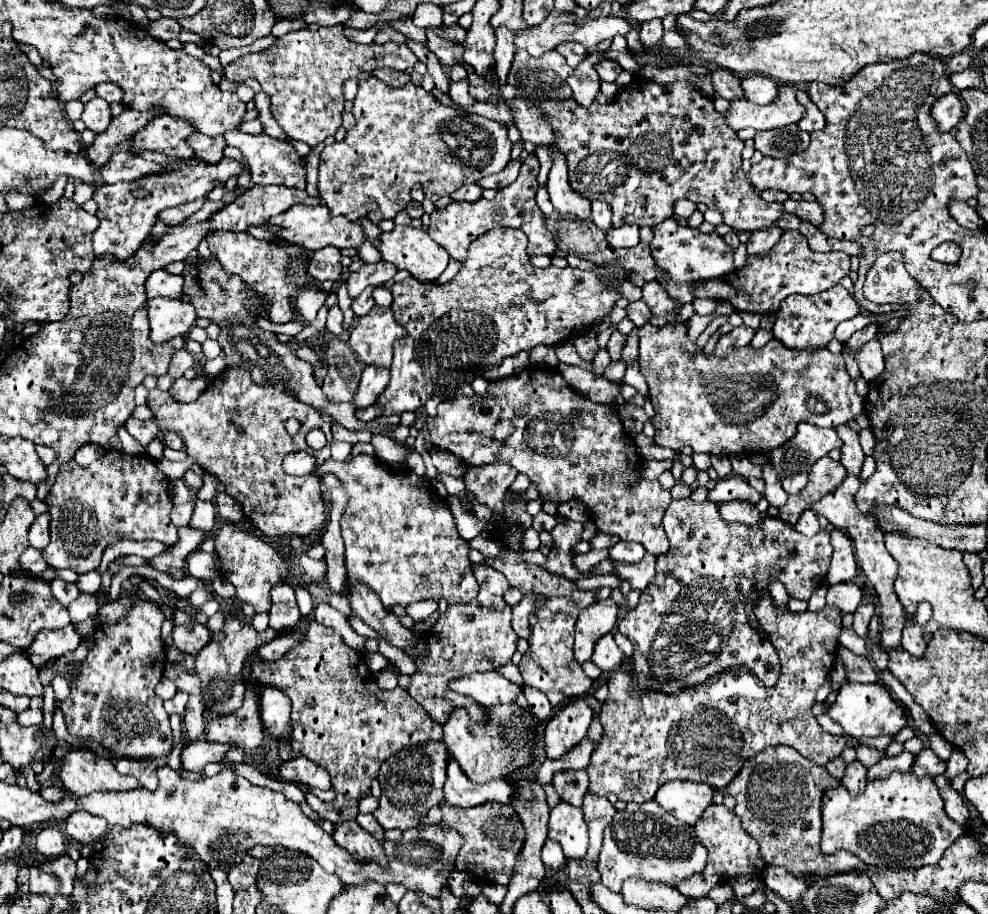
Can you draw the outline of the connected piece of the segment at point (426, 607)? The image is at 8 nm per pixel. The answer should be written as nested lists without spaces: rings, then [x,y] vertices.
[[[419,600],[419,602],[413,602],[407,606],[407,614],[417,622],[421,618],[427,618],[431,616],[433,612],[437,610],[437,602],[435,600]]]

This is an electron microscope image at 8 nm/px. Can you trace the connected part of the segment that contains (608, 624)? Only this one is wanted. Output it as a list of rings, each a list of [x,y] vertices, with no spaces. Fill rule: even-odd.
[[[599,600],[587,606],[575,624],[575,646],[573,646],[573,658],[583,664],[591,660],[595,642],[613,630],[617,622],[619,606],[613,600]]]

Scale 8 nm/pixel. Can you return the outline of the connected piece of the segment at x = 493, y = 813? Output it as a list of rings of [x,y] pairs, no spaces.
[[[441,802],[445,830],[457,830],[463,838],[463,846],[455,858],[455,870],[473,874],[479,882],[487,884],[509,884],[511,870],[515,866],[515,854],[523,846],[523,824],[515,810],[501,802],[485,802],[475,808],[457,808]]]

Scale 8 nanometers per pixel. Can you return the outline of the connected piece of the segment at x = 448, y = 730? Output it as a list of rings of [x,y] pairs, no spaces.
[[[515,704],[515,706],[489,708],[489,716],[491,722],[479,726],[469,720],[463,708],[457,708],[451,712],[447,724],[443,726],[445,734],[443,742],[447,744],[449,754],[459,762],[461,770],[475,784],[483,784],[493,778],[503,778],[503,774],[509,774],[511,770],[515,770],[515,766],[523,766],[533,760],[535,750],[533,738],[537,736],[537,726],[533,724],[531,714]]]

